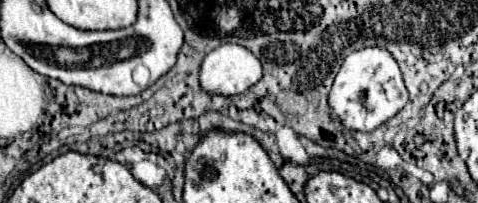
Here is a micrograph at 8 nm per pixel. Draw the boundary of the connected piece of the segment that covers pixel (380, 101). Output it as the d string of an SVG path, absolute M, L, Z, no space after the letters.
M367 47L353 51L341 65L331 91L329 91L329 109L331 117L339 119L345 129L351 131L373 131L399 113L407 103L407 89L397 61L387 53L387 49Z

